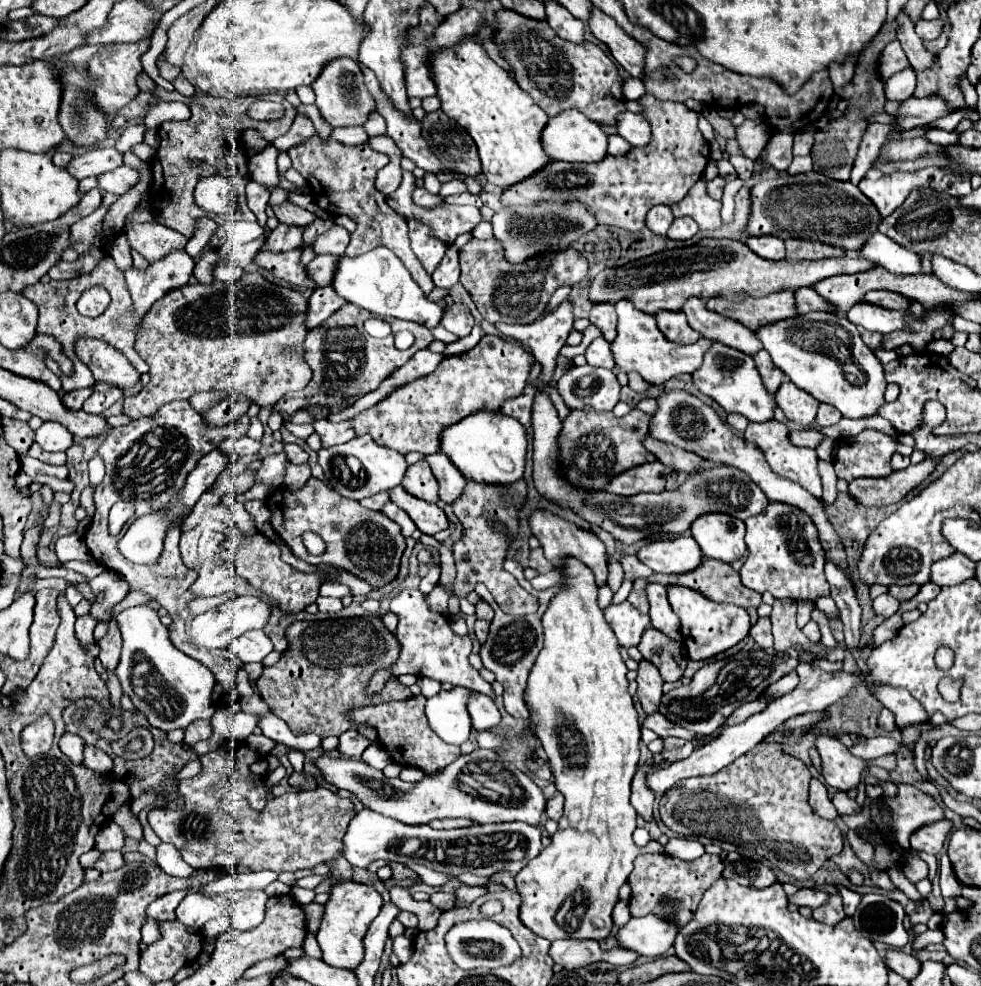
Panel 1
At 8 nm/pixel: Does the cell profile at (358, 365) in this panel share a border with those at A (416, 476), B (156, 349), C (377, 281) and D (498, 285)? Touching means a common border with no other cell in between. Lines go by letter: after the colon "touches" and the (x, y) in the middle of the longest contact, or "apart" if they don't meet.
A: apart
B: touches (309, 369)
C: touches (410, 320)
D: apart

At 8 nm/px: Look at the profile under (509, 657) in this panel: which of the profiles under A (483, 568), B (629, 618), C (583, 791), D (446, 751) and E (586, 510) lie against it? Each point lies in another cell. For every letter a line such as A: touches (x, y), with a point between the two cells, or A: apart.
A: touches (518, 584)
B: apart
C: touches (537, 654)
D: apart
E: apart

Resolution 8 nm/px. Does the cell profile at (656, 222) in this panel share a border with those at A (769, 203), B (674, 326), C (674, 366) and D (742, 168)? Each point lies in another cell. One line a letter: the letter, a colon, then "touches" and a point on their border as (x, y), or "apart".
A: apart
B: apart
C: apart
D: apart

